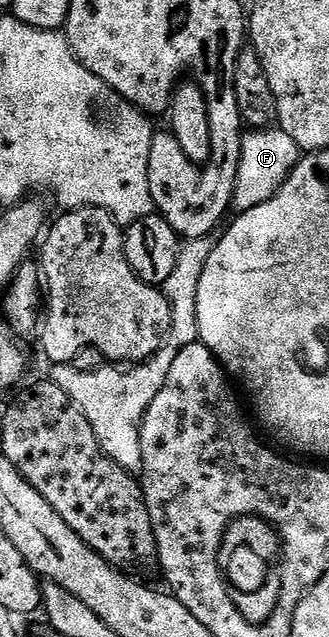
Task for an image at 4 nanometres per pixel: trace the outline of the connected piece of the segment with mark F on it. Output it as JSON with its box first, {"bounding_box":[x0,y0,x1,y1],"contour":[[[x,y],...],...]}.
{"bounding_box":[234,127,300,213],"contour":[[[281,127],[250,129],[241,134],[240,144],[236,150],[238,169],[234,173],[234,204],[238,213],[246,213],[260,203],[268,203],[282,184],[290,178],[290,173],[298,166],[300,150],[297,143]]]}

